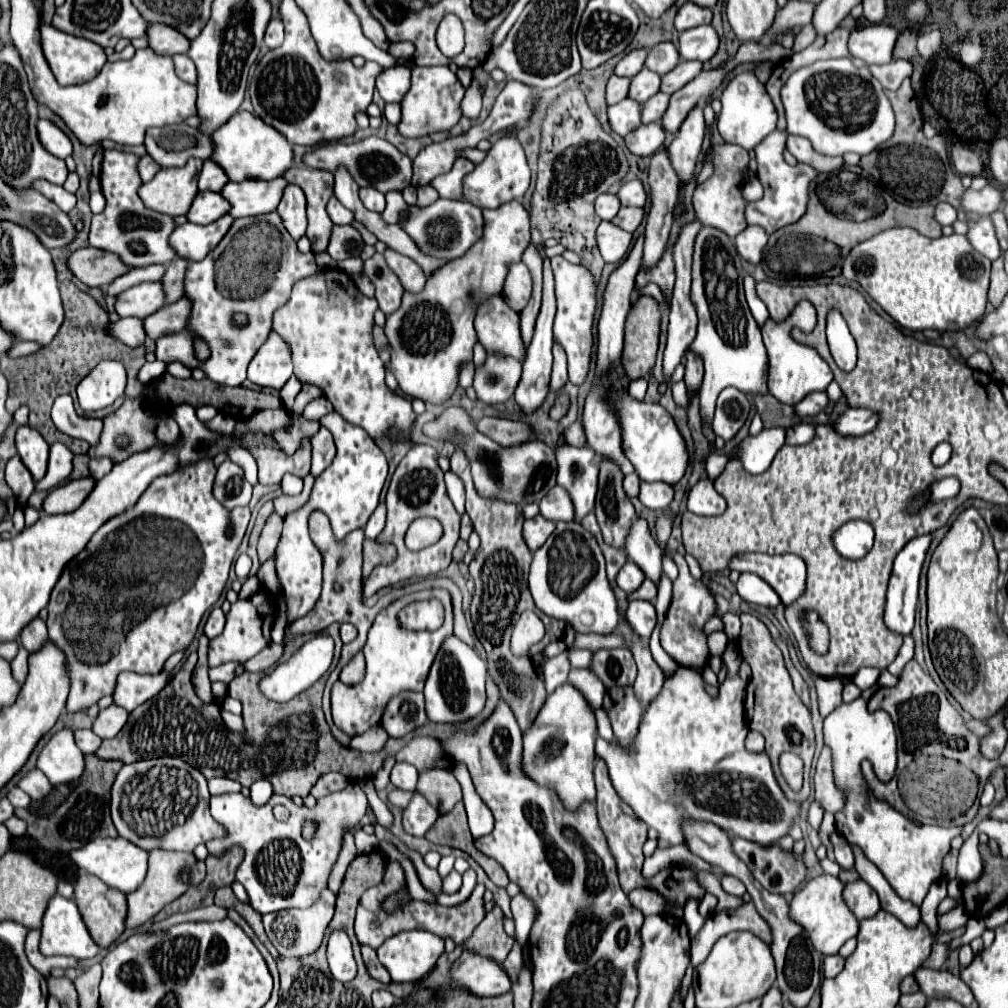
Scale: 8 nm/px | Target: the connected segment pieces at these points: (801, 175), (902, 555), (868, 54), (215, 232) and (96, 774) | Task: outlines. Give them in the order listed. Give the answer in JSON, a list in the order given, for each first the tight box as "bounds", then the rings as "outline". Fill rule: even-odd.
[{"bounds":[745,162,817,234],"outline":[[[759,162],[759,180],[765,186],[765,196],[757,202],[747,204],[747,210],[745,210],[747,222],[763,226],[767,234],[773,234],[775,230],[797,222],[797,218],[805,214],[809,182],[815,178],[815,174],[817,172],[805,164],[787,166],[787,162]]]},{"bounds":[883,536,931,636],"outline":[[[921,536],[911,540],[895,558],[893,564],[893,574],[889,578],[889,586],[887,586],[887,600],[885,600],[885,614],[883,614],[883,622],[891,632],[897,632],[901,636],[911,634],[913,630],[913,622],[915,622],[915,610],[917,610],[917,588],[919,588],[919,574],[921,574],[921,566],[929,548],[931,536]]]},{"bounds":[849,24,897,64],"outline":[[[887,24],[859,28],[849,38],[849,52],[867,64],[889,64],[897,30]]]},{"bounds":[169,214,233,262],"outline":[[[225,214],[217,222],[211,222],[205,226],[191,224],[191,222],[181,224],[169,236],[169,246],[173,246],[179,258],[185,258],[189,262],[199,262],[221,242],[231,222],[233,218]]]},{"bounds":[15,754,123,852],"outline":[[[85,754],[85,776],[79,778],[79,784],[69,792],[65,802],[57,806],[49,816],[37,818],[25,808],[17,808],[15,816],[27,822],[27,834],[45,850],[51,852],[69,852],[73,848],[85,846],[87,842],[99,836],[117,836],[117,830],[109,816],[109,790],[123,762],[119,760],[101,760],[95,754]]]}]

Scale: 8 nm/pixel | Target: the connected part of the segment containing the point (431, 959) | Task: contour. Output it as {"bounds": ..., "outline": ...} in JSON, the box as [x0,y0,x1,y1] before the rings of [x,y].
{"bounds":[377,930,443,982],"outline":[[[425,930],[401,932],[377,948],[377,956],[389,970],[393,982],[421,980],[443,952],[443,938]]]}

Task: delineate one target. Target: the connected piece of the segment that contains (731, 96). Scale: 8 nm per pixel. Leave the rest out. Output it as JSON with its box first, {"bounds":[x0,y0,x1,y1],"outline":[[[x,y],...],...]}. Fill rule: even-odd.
{"bounds":[717,72,777,150],"outline":[[[741,72],[741,74],[733,76],[721,94],[721,104],[723,104],[723,108],[717,116],[717,130],[725,142],[739,144],[745,150],[751,150],[769,132],[775,130],[775,124],[777,124],[775,106],[773,106],[769,94],[765,94],[765,86],[757,80],[757,76],[753,72]]]}

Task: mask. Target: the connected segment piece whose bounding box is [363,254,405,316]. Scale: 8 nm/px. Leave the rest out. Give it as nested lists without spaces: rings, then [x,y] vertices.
[[[375,254],[369,260],[365,260],[363,272],[371,278],[371,282],[377,288],[375,298],[377,298],[383,314],[385,316],[393,314],[401,306],[401,298],[403,298],[405,290],[403,290],[399,278],[393,274],[393,270],[387,266],[383,254]]]

